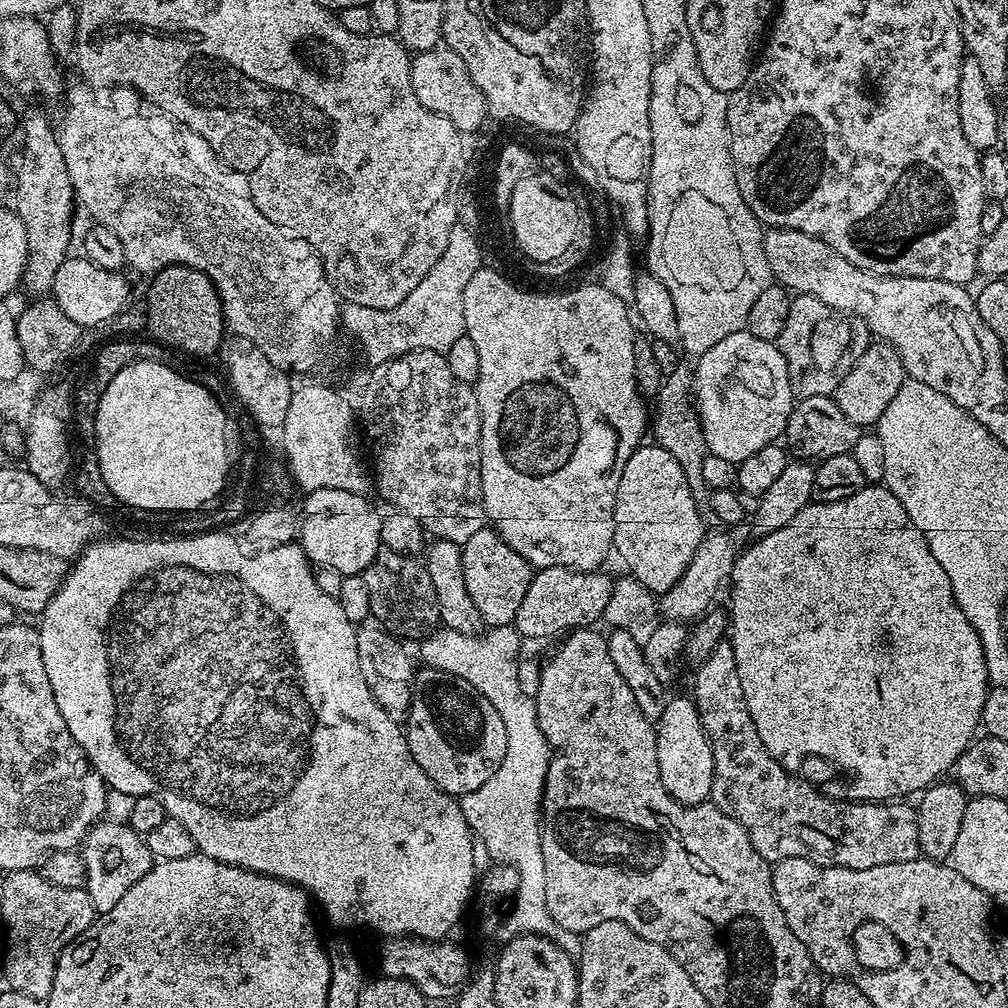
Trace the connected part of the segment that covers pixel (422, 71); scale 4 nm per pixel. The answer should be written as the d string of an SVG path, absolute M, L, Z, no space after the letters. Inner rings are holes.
M437 46L417 52L411 57L412 69L410 80L414 82L414 94L418 94L418 102L426 106L426 110L434 110L434 114L442 114L442 118L450 118L458 130L476 130L476 124L483 118L481 104L482 90L474 84L474 78L470 78L470 70L466 70L466 62L454 54L446 46Z

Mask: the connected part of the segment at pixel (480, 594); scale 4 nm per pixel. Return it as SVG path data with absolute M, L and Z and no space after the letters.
M485 526L473 534L463 544L462 570L466 574L463 591L478 606L478 614L482 614L485 625L494 628L507 628L518 614L518 606L522 606L522 598L526 590L530 590L530 582L534 575L532 565L518 554L518 550L510 547L491 526Z

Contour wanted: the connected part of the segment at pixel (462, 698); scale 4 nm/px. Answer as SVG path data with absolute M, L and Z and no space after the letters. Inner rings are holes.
M424 666L415 673L406 735L414 762L443 792L457 798L485 785L506 756L506 725L498 710L470 682L437 668Z

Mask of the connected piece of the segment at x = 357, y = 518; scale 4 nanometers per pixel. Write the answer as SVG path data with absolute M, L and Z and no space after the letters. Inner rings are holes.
M318 489L307 493L304 500L304 517L298 520L298 543L304 549L305 556L316 566L330 566L343 576L362 574L374 562L381 541L379 536L379 518L375 507L367 504L365 497L349 490Z

